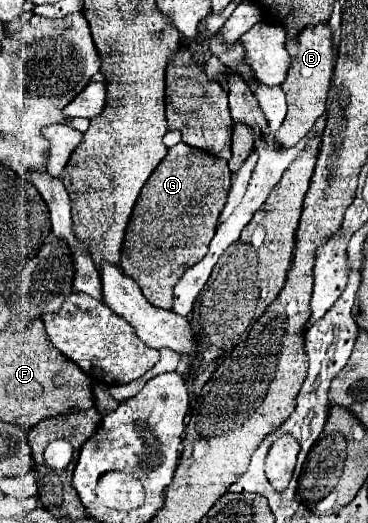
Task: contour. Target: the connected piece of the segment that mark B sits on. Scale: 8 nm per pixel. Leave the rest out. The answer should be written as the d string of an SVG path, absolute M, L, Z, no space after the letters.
M329 22L307 26L297 38L287 42L287 52L291 56L291 68L287 72L285 82L281 84L287 96L287 116L275 134L275 142L279 142L281 148L295 146L307 132L313 130L317 118L327 112L327 94L335 66L335 44L329 30Z

